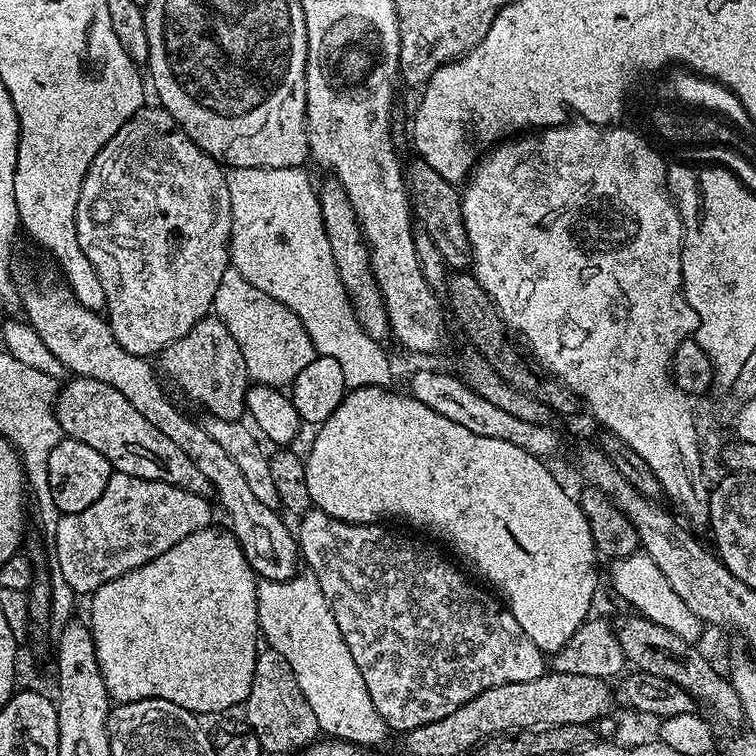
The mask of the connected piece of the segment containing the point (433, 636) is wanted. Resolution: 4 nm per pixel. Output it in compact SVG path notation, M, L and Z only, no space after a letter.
M313 506L299 517L298 524L300 529L295 529L294 535L296 543L300 545L300 554L303 563L308 563L311 575L316 577L318 586L322 594L328 599L330 610L334 614L334 622L338 622L338 630L350 646L350 654L354 654L354 662L362 670L362 679L366 681L366 690L370 690L370 698L374 701L374 710L382 714L382 718L388 723L389 729L398 730L397 733L403 734L426 726L430 722L438 722L446 718L446 714L454 714L458 706L470 702L482 690L490 690L490 686L502 686L510 682L526 682L530 678L538 678L546 671L546 656L540 651L530 638L518 626L518 618L506 607L491 591L483 592L476 584L471 584L442 553L436 548L431 548L428 544L423 544L420 540L407 540L404 536L399 536L396 532L391 532L391 527L383 523L378 524L347 524L338 518L330 518L319 506Z

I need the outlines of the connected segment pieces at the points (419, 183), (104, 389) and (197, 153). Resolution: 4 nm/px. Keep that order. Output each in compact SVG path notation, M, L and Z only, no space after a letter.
M412 158L406 164L406 187L412 205L412 213L422 223L422 230L438 246L438 254L442 254L445 264L452 270L464 270L469 267L473 255L472 243L468 239L467 228L463 222L461 193L457 185L446 182L434 166L430 166L419 158Z
M77 376L69 379L69 384L59 389L56 398L56 417L60 423L60 431L69 440L86 442L86 446L98 450L102 458L106 458L117 472L125 472L138 478L166 482L170 486L178 486L182 490L190 490L199 496L208 496L212 492L212 484L198 470L190 457L184 453L182 446L177 446L157 430L150 426L114 386L106 386L106 382L98 382L94 378Z
M145 106L140 109L139 113L132 117L121 126L114 134L114 138L110 138L110 142L106 142L106 146L94 158L94 162L90 166L90 170L86 174L86 178L82 182L82 190L78 194L78 206L76 207L76 237L78 238L78 246L82 246L82 254L86 254L86 258L90 258L90 266L94 266L94 270L98 274L98 278L102 282L102 290L104 291L104 303L106 305L106 319L110 330L114 334L114 338L118 342L118 346L122 346L122 350L130 350L130 354L135 356L143 356L145 358L155 357L164 351L166 346L170 346L178 338L182 338L190 330L194 330L194 326L199 320L212 312L212 303L214 302L214 294L220 289L220 283L226 279L230 272L230 249L232 247L232 211L230 210L230 190L228 189L228 177L225 169L214 158L210 158L210 154L206 154L198 145L190 139L183 130L176 125L176 119L168 115L165 108L159 106Z

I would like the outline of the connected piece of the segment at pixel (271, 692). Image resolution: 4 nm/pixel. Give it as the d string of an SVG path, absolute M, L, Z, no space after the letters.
M265 647L256 653L254 682L250 682L250 694L244 699L243 712L243 719L258 738L261 748L268 754L299 753L301 748L317 743L321 735L318 718L314 718L310 702L306 702L298 686L298 678L294 678L294 670L290 670L290 662L273 648Z

